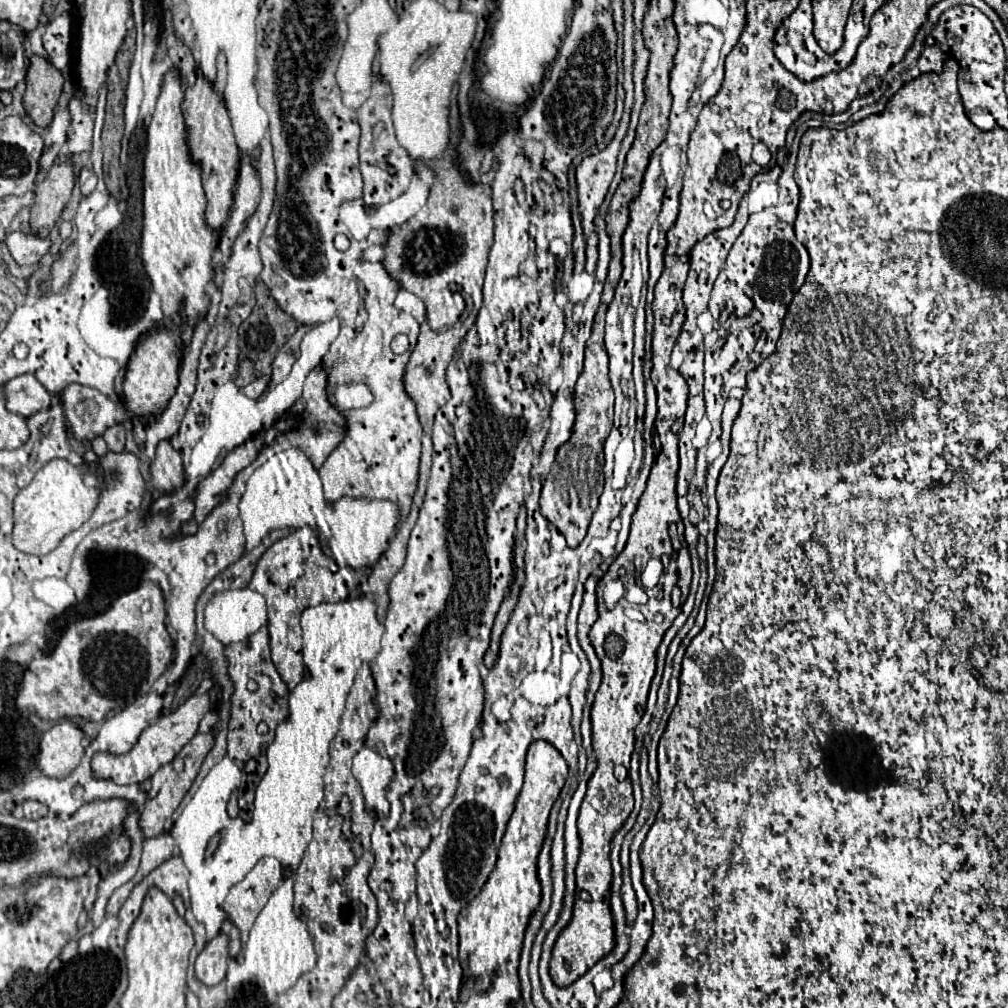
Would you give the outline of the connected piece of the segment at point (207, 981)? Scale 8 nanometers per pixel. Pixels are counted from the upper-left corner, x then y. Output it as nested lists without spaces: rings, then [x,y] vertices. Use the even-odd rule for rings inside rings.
[[[219,934],[213,938],[195,960],[195,978],[205,986],[215,986],[225,978],[229,960],[229,938]]]

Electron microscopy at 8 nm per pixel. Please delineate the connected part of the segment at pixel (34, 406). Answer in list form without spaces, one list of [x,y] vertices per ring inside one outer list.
[[[31,374],[11,378],[3,386],[3,392],[7,398],[7,410],[13,414],[21,414],[25,418],[51,406],[49,392]]]

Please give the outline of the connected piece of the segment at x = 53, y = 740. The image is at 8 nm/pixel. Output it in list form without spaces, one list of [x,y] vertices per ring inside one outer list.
[[[69,720],[45,732],[39,740],[39,754],[35,760],[41,774],[49,778],[67,778],[79,766],[81,754],[85,752],[81,744],[83,736],[83,730]]]

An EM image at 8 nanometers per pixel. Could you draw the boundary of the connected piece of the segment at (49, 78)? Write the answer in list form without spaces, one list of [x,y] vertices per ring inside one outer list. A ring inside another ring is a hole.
[[[31,56],[25,84],[27,90],[23,102],[27,102],[27,114],[37,126],[49,126],[63,88],[61,72],[45,58]]]

